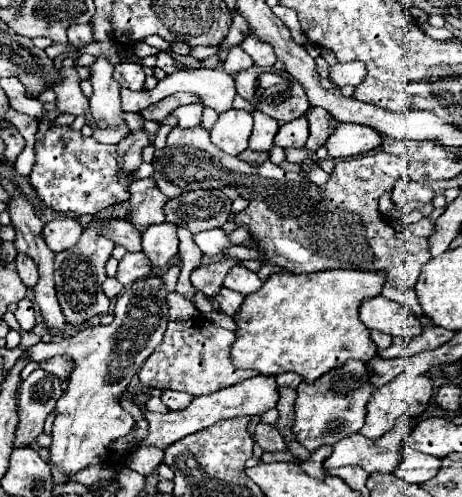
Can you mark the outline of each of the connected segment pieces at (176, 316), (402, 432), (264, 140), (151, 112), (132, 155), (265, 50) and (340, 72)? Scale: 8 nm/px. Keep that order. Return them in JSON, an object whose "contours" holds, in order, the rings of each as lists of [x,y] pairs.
{"contours":[[[[177,292],[167,294],[167,306],[169,306],[169,320],[191,320],[199,316],[199,310],[195,308],[195,304],[185,300]]],[[[403,416],[391,432],[377,440],[369,440],[359,432],[343,438],[333,446],[333,454],[325,460],[325,464],[357,464],[367,474],[391,474],[401,456],[401,442],[411,432],[417,418],[421,416],[415,416],[415,420],[407,420],[407,416]]],[[[259,110],[253,112],[255,124],[253,124],[253,134],[249,138],[249,148],[255,152],[267,152],[273,146],[273,138],[279,130],[277,120],[269,118],[267,114],[261,114]]],[[[181,92],[181,94],[173,94],[173,96],[163,98],[161,102],[157,102],[157,104],[153,104],[153,106],[141,110],[139,114],[141,114],[145,120],[155,120],[155,122],[159,122],[159,120],[163,120],[165,116],[169,116],[175,108],[187,106],[187,104],[195,104],[195,102],[201,104],[199,96],[189,94],[189,92]]],[[[137,130],[137,132],[131,132],[121,144],[117,144],[117,154],[119,154],[119,164],[123,166],[123,170],[131,172],[131,170],[137,170],[141,166],[141,152],[145,146],[149,146],[149,132],[147,130]]],[[[247,36],[243,42],[241,42],[241,48],[255,60],[257,66],[273,66],[277,62],[275,58],[275,52],[269,44],[257,40],[255,36]]],[[[349,62],[349,64],[335,64],[329,66],[329,78],[341,88],[341,86],[357,86],[365,78],[367,68],[361,62]]]]}

